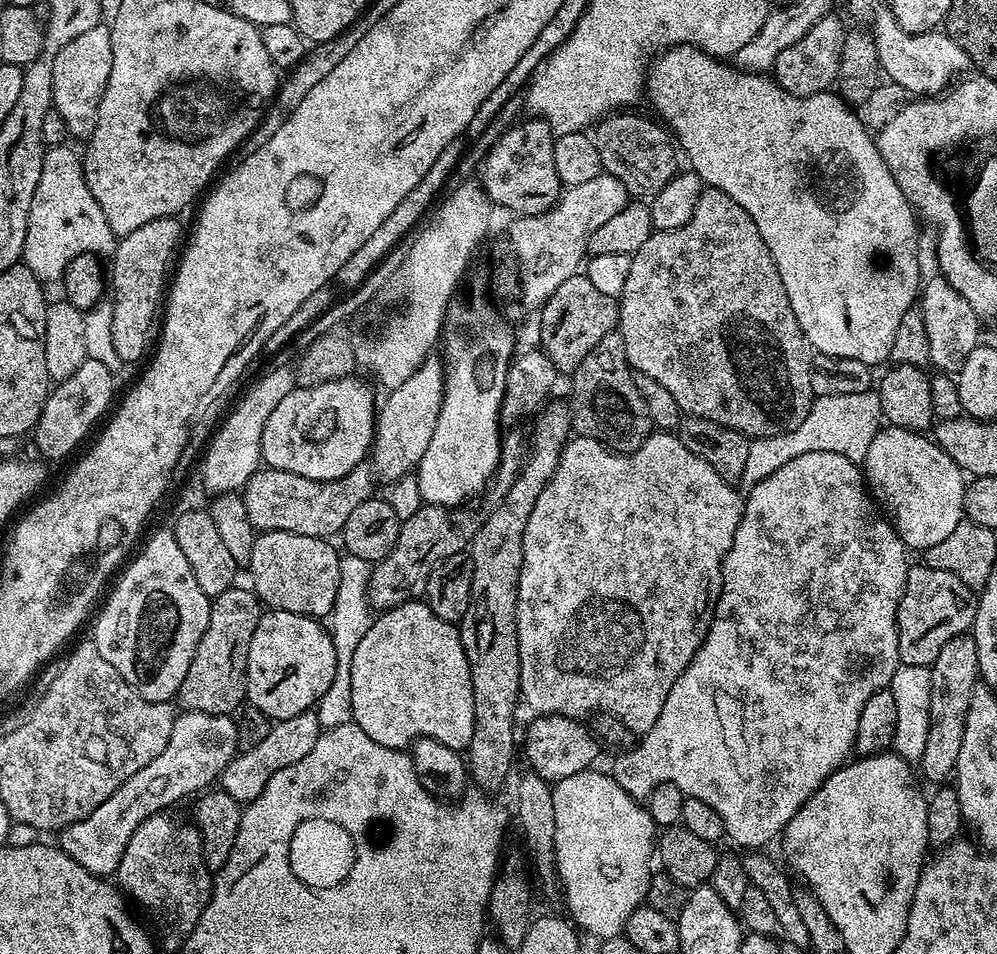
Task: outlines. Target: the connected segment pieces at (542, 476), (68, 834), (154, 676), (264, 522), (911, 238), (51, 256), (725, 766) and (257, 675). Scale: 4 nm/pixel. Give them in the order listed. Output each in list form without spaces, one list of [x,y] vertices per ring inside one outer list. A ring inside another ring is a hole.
[[[551,404],[535,413],[532,433],[526,436],[526,455],[520,473],[500,503],[485,515],[470,545],[474,582],[470,586],[470,606],[466,606],[466,614],[458,625],[462,650],[470,666],[470,686],[474,690],[474,734],[470,734],[466,763],[469,777],[475,783],[477,780],[481,784],[477,785],[488,794],[496,794],[492,792],[503,786],[508,771],[509,776],[513,771],[512,759],[518,756],[516,700],[518,704],[521,695],[516,599],[522,570],[522,538],[526,534],[526,522],[530,522],[530,513],[534,511],[534,502],[538,502],[538,494],[546,490],[564,445],[573,435],[569,405]]]
[[[181,711],[174,722],[174,730],[170,730],[166,750],[162,750],[150,766],[138,770],[138,774],[118,786],[118,790],[114,790],[94,814],[86,814],[86,818],[63,829],[58,836],[58,846],[67,856],[74,858],[74,862],[96,876],[111,877],[126,850],[126,842],[130,842],[140,823],[156,812],[171,809],[171,804],[187,796],[195,797],[215,785],[220,773],[237,755],[239,738],[236,720],[231,715]]]
[[[171,530],[156,532],[146,540],[144,549],[142,544],[111,585],[108,601],[106,596],[104,609],[103,604],[99,609],[100,617],[99,612],[95,617],[94,639],[102,658],[142,698],[150,702],[171,701],[180,691],[182,678],[186,678],[186,670],[190,670],[198,642],[210,622],[212,600],[202,594],[202,586],[198,586],[190,562],[186,562]]]
[[[367,463],[359,464],[350,474],[333,480],[315,480],[302,478],[302,474],[290,474],[286,470],[278,470],[267,466],[250,477],[242,489],[246,502],[246,514],[250,514],[250,522],[260,532],[293,532],[307,536],[323,536],[343,533],[346,518],[362,502],[373,499],[372,484],[374,477]]]
[[[678,44],[661,51],[647,65],[646,100],[647,96],[653,110],[657,112],[655,115],[670,129],[683,159],[684,156],[688,159],[687,167],[696,172],[707,187],[722,190],[722,194],[730,194],[730,198],[734,198],[734,202],[738,202],[738,206],[742,206],[742,210],[754,218],[754,226],[758,226],[758,234],[762,234],[762,242],[766,242],[766,250],[770,250],[774,266],[778,266],[778,274],[782,274],[786,298],[790,298],[790,306],[794,306],[794,318],[798,318],[798,326],[802,326],[802,334],[809,345],[821,356],[854,358],[869,366],[887,361],[892,355],[898,322],[902,322],[902,314],[913,311],[922,287],[920,260],[916,257],[918,216],[906,194],[902,194],[894,174],[890,174],[873,133],[864,129],[863,122],[852,113],[855,111],[835,91],[795,96],[782,90],[782,86],[771,75],[742,72],[731,63],[721,62],[701,48],[693,48],[691,44]]]
[[[63,143],[45,151],[42,176],[38,178],[38,190],[34,190],[34,202],[30,206],[22,263],[41,282],[59,281],[74,258],[100,252],[108,254],[114,248],[110,222],[106,222],[102,206],[90,194],[90,186],[86,186],[81,153],[68,147]]]
[[[814,450],[810,454],[790,458],[790,462],[778,466],[778,470],[747,489],[743,502],[744,513],[738,522],[734,542],[720,567],[722,586],[706,638],[698,646],[678,682],[670,686],[670,694],[666,694],[658,722],[654,722],[654,726],[650,726],[650,730],[637,739],[635,748],[617,755],[620,757],[610,767],[610,775],[616,779],[618,786],[622,786],[622,790],[626,790],[626,794],[641,802],[647,801],[654,786],[670,782],[678,786],[685,796],[699,798],[701,802],[706,802],[706,806],[711,806],[718,818],[722,818],[724,834],[729,841],[732,839],[734,843],[741,844],[744,850],[760,850],[768,846],[764,844],[783,833],[790,818],[798,814],[800,807],[816,793],[818,786],[822,786],[829,774],[853,755],[858,734],[858,714],[862,714],[862,706],[866,706],[870,694],[891,685],[894,670],[901,665],[896,615],[902,590],[906,586],[910,552],[874,503],[861,465],[850,458],[842,458],[842,454],[830,454],[830,450]]]
[[[268,610],[254,626],[248,655],[249,705],[275,722],[309,711],[334,682],[335,648],[331,631],[319,619]]]

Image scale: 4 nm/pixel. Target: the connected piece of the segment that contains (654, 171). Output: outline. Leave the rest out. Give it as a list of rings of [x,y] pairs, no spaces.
[[[616,112],[603,117],[592,132],[602,169],[620,180],[631,197],[648,200],[654,197],[677,174],[678,154],[669,131],[655,119]]]

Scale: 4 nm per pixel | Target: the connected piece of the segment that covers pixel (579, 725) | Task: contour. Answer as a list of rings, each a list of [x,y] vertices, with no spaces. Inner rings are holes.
[[[542,716],[531,717],[528,729],[522,732],[522,760],[529,769],[535,771],[542,779],[555,782],[562,778],[570,778],[570,774],[589,771],[592,764],[600,756],[602,745],[592,734],[587,723],[572,720],[568,716]]]

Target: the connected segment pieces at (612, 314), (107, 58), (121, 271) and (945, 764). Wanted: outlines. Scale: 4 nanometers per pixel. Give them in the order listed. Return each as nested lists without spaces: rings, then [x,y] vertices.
[[[586,274],[568,278],[550,294],[550,298],[540,308],[541,340],[539,347],[554,362],[557,373],[571,374],[577,366],[610,334],[620,323],[620,305],[617,297],[602,294],[590,283]]]
[[[101,22],[94,30],[86,30],[86,34],[78,34],[74,42],[62,46],[52,63],[54,66],[54,98],[52,107],[62,114],[62,122],[66,122],[69,137],[91,136],[98,122],[98,106],[102,102],[102,94],[106,90],[106,82],[110,78],[112,65],[112,30],[107,23]]]
[[[163,216],[154,222],[146,222],[146,226],[138,226],[138,230],[119,237],[111,253],[110,303],[114,322],[110,322],[110,336],[114,350],[118,350],[121,365],[127,366],[140,359],[143,361],[149,351],[148,335],[152,332],[152,323],[155,320],[157,323],[158,313],[165,303],[170,273],[181,247],[178,221],[176,216]]]
[[[970,634],[955,636],[942,646],[938,658],[929,665],[930,676],[930,729],[922,758],[918,762],[921,775],[937,784],[945,783],[955,773],[958,753],[962,748],[963,731],[973,690],[979,679],[977,647]]]

